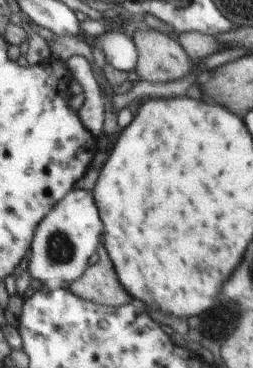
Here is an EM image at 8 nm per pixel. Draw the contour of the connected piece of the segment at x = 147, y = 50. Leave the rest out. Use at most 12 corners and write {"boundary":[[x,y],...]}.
{"boundary":[[155,28],[137,30],[133,71],[155,83],[187,75],[201,60]]}

